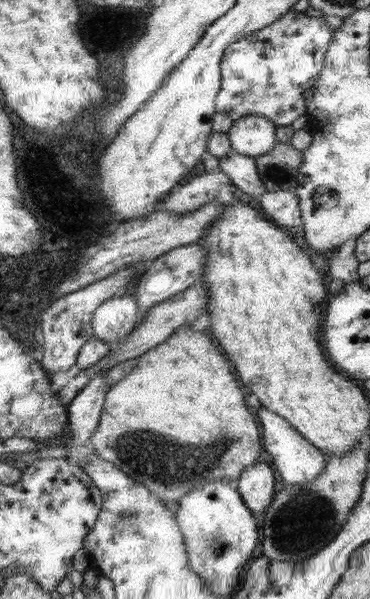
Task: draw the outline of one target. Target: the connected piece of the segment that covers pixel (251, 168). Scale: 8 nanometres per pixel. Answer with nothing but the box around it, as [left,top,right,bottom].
[219,151,268,198]

